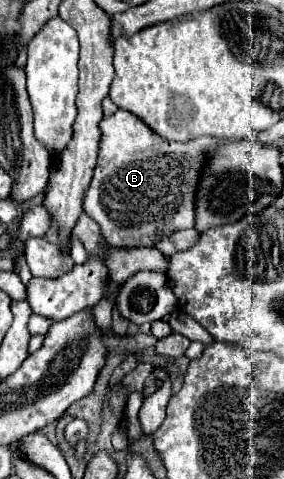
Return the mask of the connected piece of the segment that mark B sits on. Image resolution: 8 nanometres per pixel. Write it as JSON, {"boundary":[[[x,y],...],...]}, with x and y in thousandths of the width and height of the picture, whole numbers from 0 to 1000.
{"boundary":[[[415,228],[394,244],[359,248],[359,294],[345,340],[331,353],[324,386],[296,411],[296,441],[352,470],[352,491],[373,516],[394,520],[472,520],[472,516],[549,516],[570,495],[606,491],[620,478],[683,474],[683,415],[704,382],[711,353],[739,340],[739,315],[803,299],[796,290],[697,286],[655,299],[585,294],[563,282],[542,282],[500,248],[472,236]]]}

